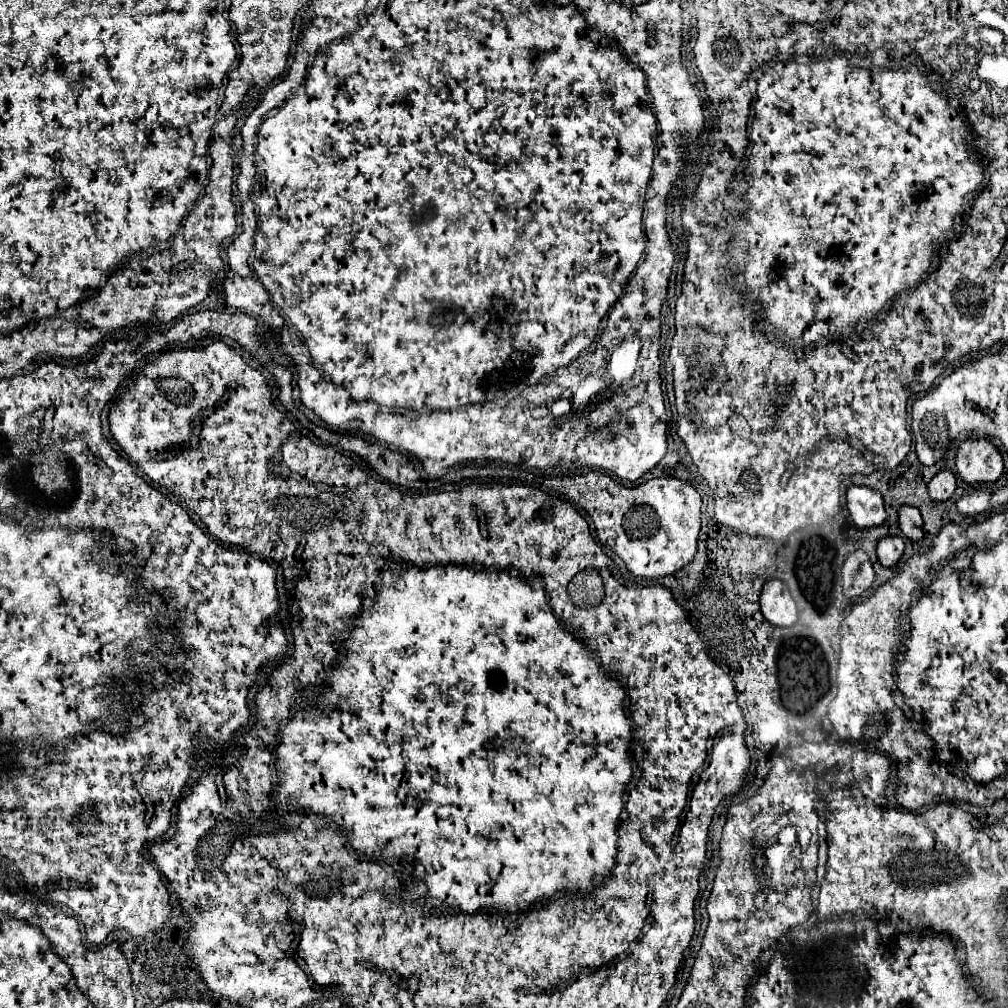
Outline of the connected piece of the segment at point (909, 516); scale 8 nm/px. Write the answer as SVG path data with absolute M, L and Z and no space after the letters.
M901 507L899 509L899 529L903 535L911 541L923 541L923 529L921 529L921 513L917 507Z

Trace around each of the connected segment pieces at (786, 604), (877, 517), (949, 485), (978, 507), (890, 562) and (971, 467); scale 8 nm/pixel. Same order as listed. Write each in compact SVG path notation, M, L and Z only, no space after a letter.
M779 579L767 581L761 591L763 617L775 627L793 627L797 623L797 607L789 589Z
M849 487L847 489L847 509L853 523L859 529L879 527L887 521L887 511L883 507L883 497L869 487Z
M941 471L929 481L929 495L933 501L947 501L955 491L955 475L951 471Z
M987 489L973 491L957 501L957 509L961 515L975 517L975 515L985 513L989 509L989 497L991 497L991 491L987 491Z
M885 537L877 545L877 557L883 567L895 567L903 555L903 539L901 537Z
M987 439L963 441L957 451L957 473L967 485L995 483L1003 475L1003 457Z

